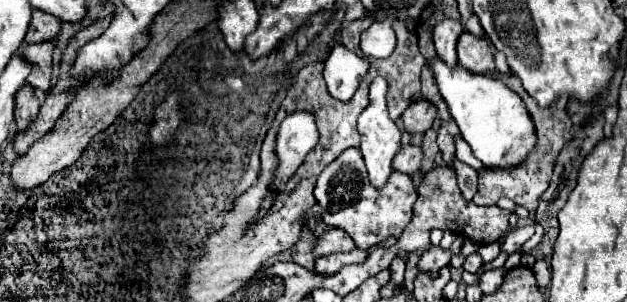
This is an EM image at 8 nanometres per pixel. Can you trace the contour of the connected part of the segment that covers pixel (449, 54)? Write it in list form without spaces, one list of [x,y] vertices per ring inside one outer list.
[[[443,19],[433,29],[433,43],[435,43],[437,55],[443,61],[447,61],[447,65],[451,65],[451,67],[457,65],[455,47],[457,47],[457,37],[461,35],[461,31],[463,31],[463,27],[455,19]]]

